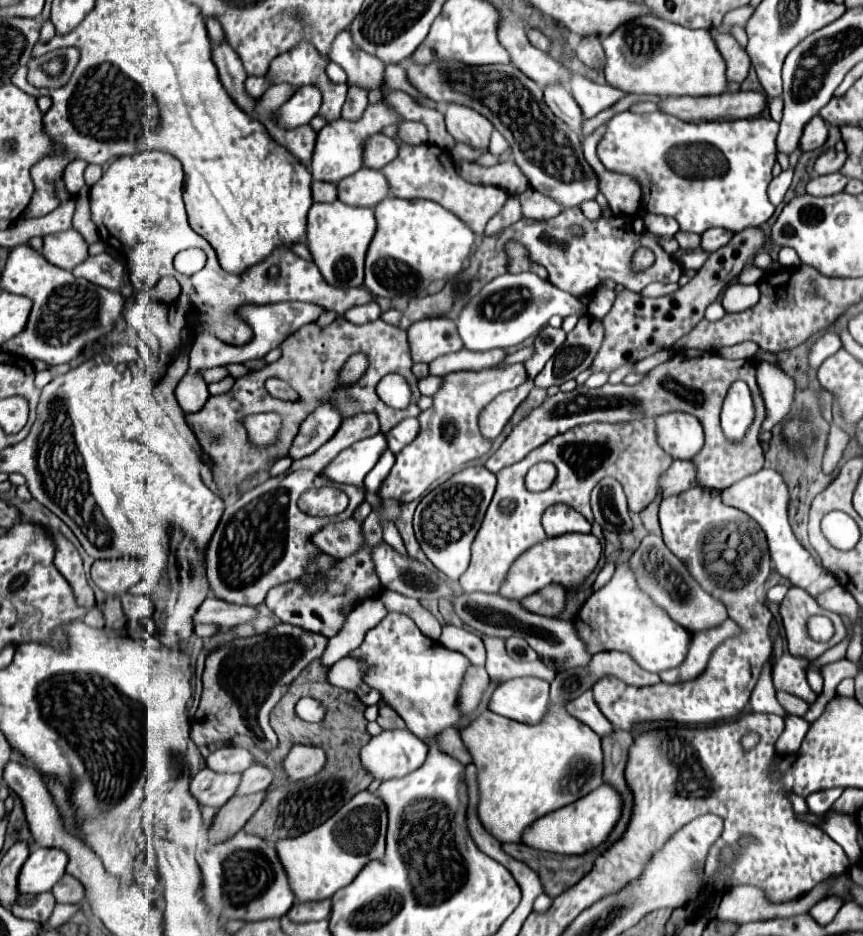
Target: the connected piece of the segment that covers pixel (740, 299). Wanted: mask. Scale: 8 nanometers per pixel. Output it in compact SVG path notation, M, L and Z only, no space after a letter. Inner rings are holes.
M731 285L725 289L721 297L721 305L729 313L739 313L749 307L753 307L759 301L759 289L757 285Z

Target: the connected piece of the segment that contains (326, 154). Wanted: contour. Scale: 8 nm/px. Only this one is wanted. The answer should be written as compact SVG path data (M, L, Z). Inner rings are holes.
M377 103L377 105L369 105L363 113L363 117L359 121L345 121L345 119L337 119L333 123L327 123L319 135L317 135L317 145L315 145L315 153L311 159L311 173L315 181L329 181L329 183L339 183L341 179L353 175L355 171L359 171L363 167L363 143L367 137L381 133L381 129L385 125L399 125L401 119L385 105L385 103Z

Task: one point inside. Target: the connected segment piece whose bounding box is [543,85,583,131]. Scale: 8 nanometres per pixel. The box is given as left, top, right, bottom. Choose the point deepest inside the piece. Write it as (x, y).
(560, 101)

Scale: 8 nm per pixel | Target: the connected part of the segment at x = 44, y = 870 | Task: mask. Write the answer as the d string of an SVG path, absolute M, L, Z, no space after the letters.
M39 847L31 851L17 877L17 891L39 895L51 891L53 885L65 875L67 855L61 849Z

